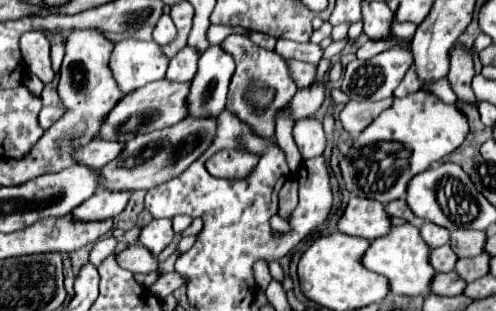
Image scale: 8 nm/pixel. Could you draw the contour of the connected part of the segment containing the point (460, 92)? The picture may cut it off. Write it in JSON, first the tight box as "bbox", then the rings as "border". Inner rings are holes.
{"bbox":[448,43,476,101],"border":[[[456,43],[450,51],[450,73],[448,73],[448,81],[452,85],[452,89],[456,91],[460,101],[476,101],[472,89],[470,89],[470,81],[474,77],[474,63],[472,63],[472,53],[470,49],[466,49],[464,45]]]}

